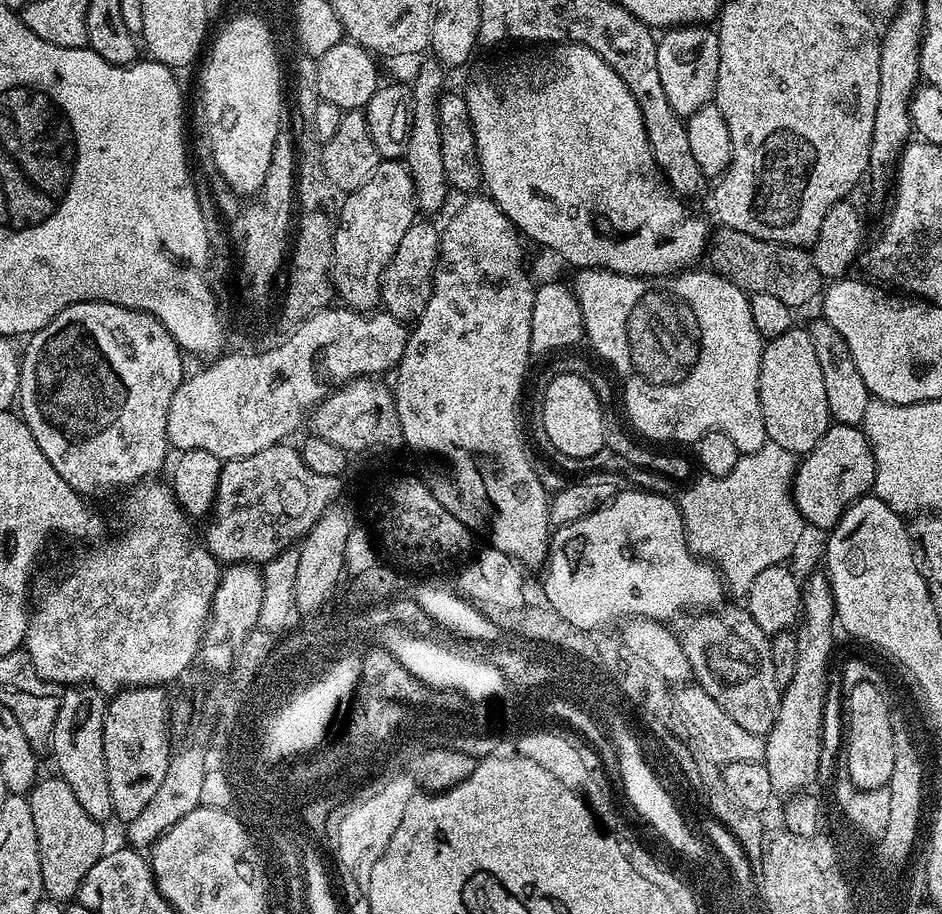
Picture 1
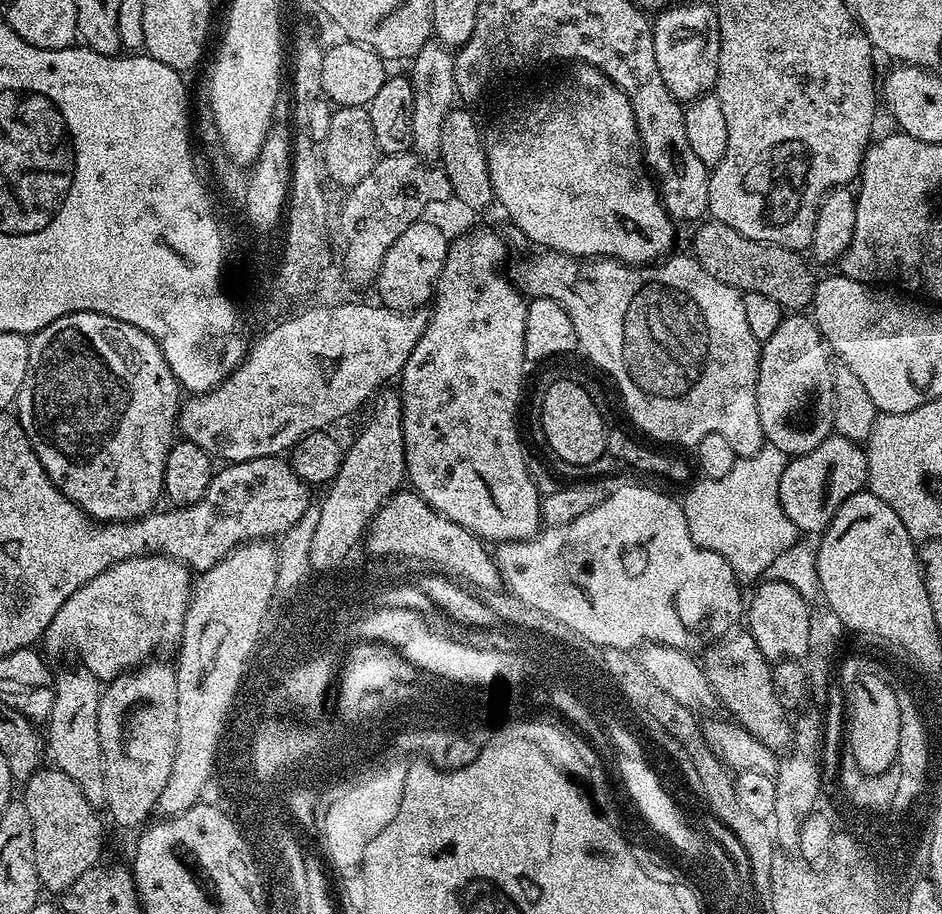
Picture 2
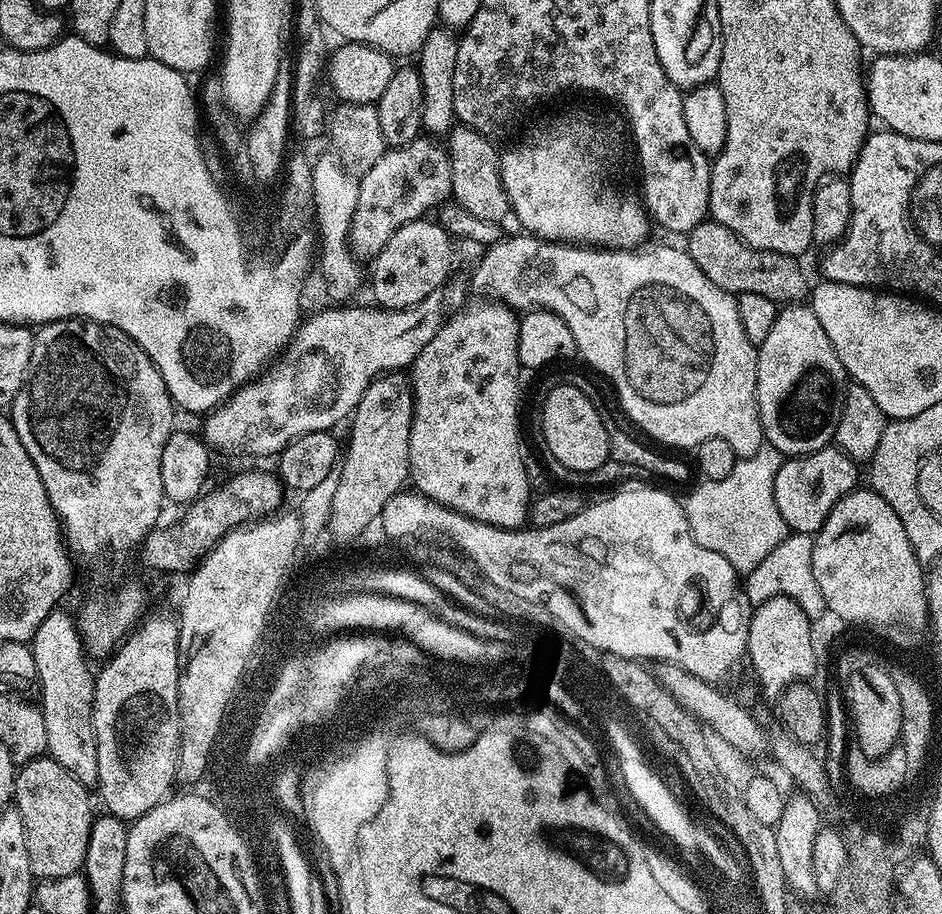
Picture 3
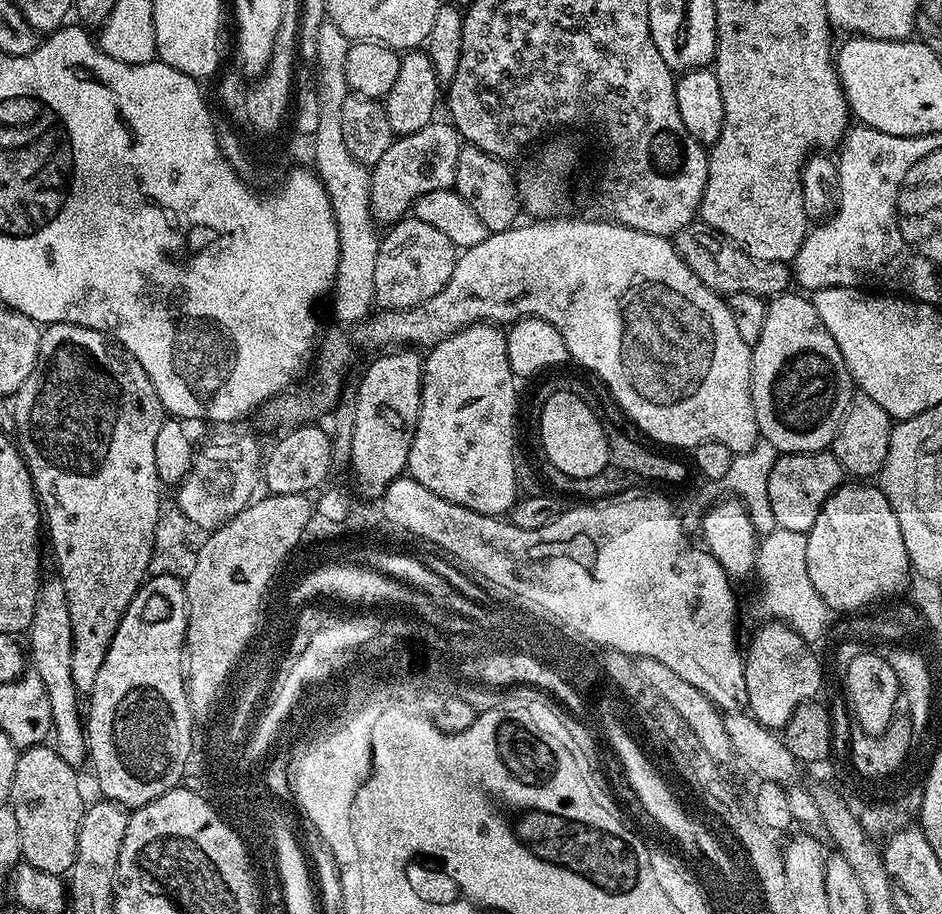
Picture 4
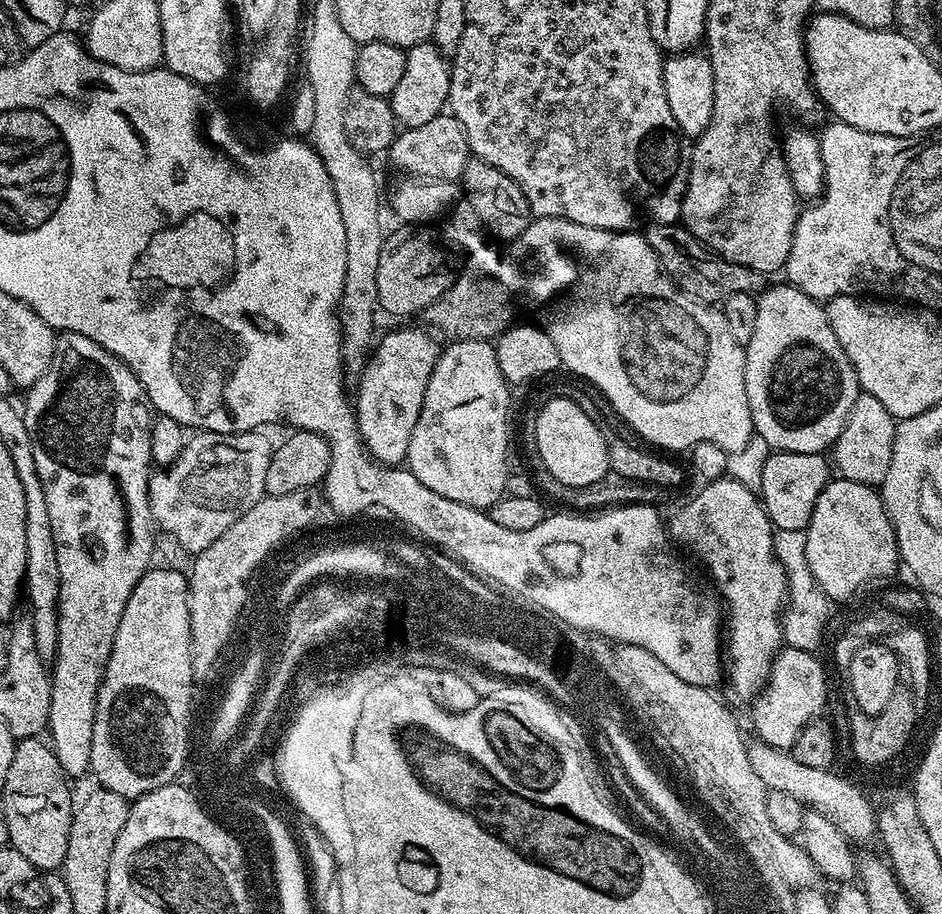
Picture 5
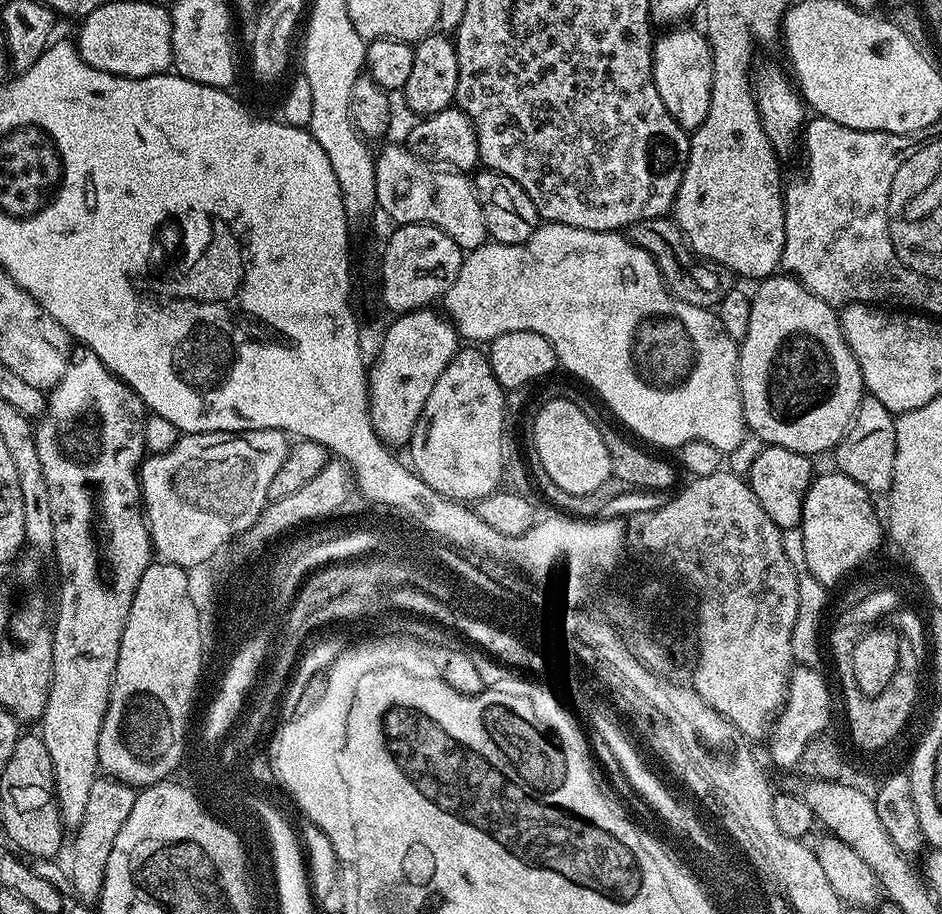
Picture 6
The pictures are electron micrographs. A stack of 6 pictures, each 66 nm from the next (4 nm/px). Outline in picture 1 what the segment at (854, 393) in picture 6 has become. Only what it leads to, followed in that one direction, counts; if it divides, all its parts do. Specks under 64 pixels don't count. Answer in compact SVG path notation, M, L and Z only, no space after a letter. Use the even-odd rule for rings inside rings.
M793 326L786 334L767 341L760 363L760 405L769 441L797 454L807 454L826 434L830 423L826 406L826 386L822 382L822 366L814 354L814 342L803 327Z

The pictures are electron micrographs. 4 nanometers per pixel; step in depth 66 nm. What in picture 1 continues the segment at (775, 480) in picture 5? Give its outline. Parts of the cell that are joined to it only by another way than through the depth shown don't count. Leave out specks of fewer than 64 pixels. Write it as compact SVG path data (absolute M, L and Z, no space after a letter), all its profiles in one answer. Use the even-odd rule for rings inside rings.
M832 422L814 450L799 461L792 497L805 525L831 530L855 500L872 492L875 477L874 450L863 427Z

